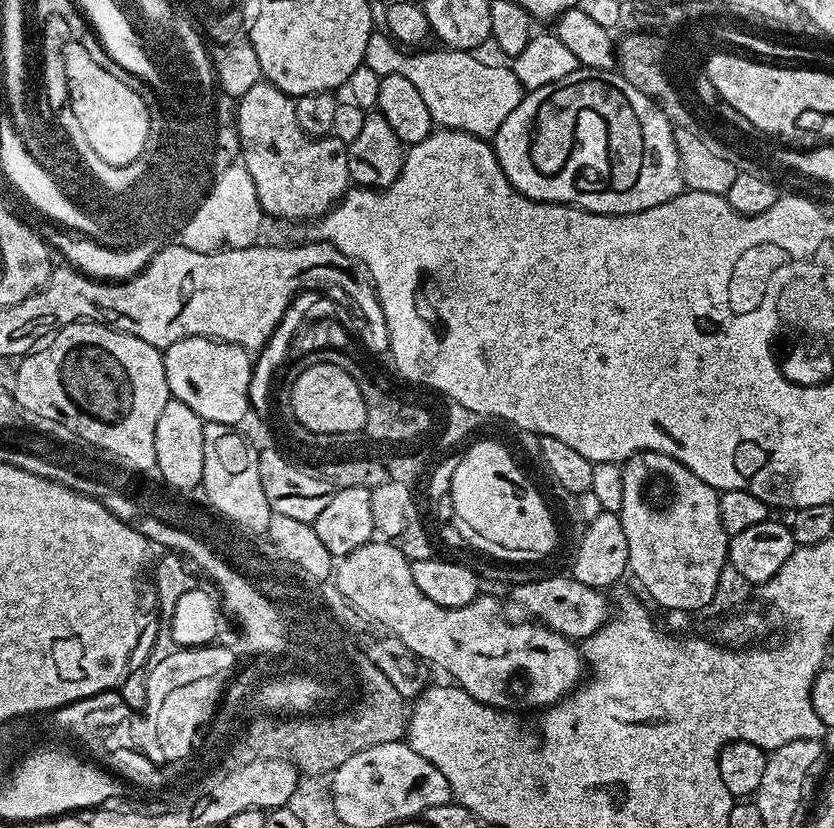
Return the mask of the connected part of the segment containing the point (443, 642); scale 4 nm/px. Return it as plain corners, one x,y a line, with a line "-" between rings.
392,542
376,543
366,543
347,553
343,557
345,560
341,564
339,561
335,569
334,583
360,613
400,638
421,661
433,660
442,671
449,672
456,679
453,681
475,700
497,710
543,710
559,704
565,696
576,691
585,675
586,661
581,649
567,636
528,618
507,620
503,606
487,594
477,596
474,602
461,608
438,606
438,602
430,602
430,598
418,590
411,563
401,554
399,547

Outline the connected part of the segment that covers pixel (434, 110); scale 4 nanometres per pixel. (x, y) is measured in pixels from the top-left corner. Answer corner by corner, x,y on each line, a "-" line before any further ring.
374,34
370,42
366,42
366,54
364,64
374,70
374,74
379,76
389,76
390,74
402,74
402,78
407,78
418,90
422,102
426,102
426,110
430,110
430,118
433,125
449,132
465,132
471,136
481,138
495,137
496,132
506,122
506,118
514,111
514,106
518,106
520,99
526,95
523,85
515,76
513,69
499,68
496,64
487,64
484,60
479,60
472,52
458,52
455,50
439,50
440,52
418,52
422,50
405,50
397,46
387,35
380,36

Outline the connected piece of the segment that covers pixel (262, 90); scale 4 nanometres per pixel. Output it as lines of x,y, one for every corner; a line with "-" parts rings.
267,82
255,84
251,90
246,90
246,94
239,97
238,103
235,105
236,123
234,125
234,131
240,135
240,152
244,155
241,156
242,163
246,166
250,178
254,180
254,190
258,194
260,209
264,212
265,217
268,218
272,218
272,216
277,216
280,220
288,220
291,216
313,216
313,218
319,218
323,216
324,213
336,207
345,192
349,191
350,188
350,177
348,175
348,145
342,143
341,140
336,139
333,135
324,136
321,140
316,140
313,136
307,136
298,126
298,118
294,118
295,105
296,102
293,97
286,95
282,90
278,90

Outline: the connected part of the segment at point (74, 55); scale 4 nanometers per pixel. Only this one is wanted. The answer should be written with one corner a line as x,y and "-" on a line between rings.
71,42
64,48
67,103
86,133
90,147
112,166
126,166
134,162
146,146
150,130
146,102
142,102
142,98
127,79
121,78
115,71
112,73
110,69
103,68
90,53
80,52
78,45
80,44

